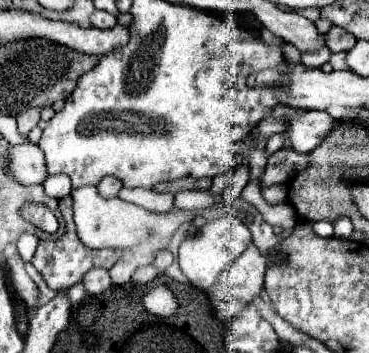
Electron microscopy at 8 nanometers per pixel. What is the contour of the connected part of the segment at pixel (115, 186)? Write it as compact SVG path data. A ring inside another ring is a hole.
M105 176L105 178L99 182L97 190L99 190L101 196L109 198L109 196L117 196L117 192L119 192L121 186L123 186L123 184L121 184L119 178L115 178L115 176Z

